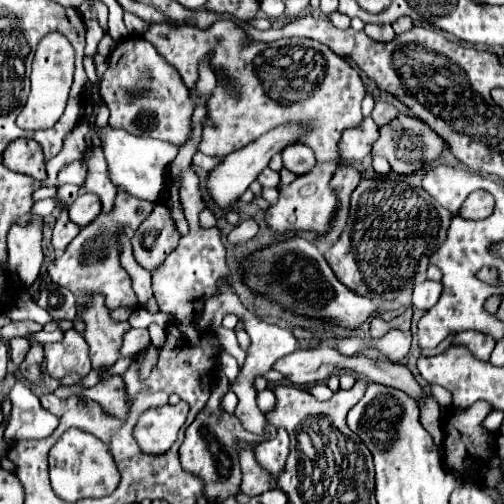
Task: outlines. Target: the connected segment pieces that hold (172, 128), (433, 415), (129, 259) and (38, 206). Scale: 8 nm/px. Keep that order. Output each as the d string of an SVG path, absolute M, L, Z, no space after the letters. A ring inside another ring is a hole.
M126 37L118 41L116 49L108 57L108 63L110 67L100 79L100 91L104 103L110 109L110 125L140 137L152 137L182 145L190 135L192 101L184 81L180 81L180 73L176 73L176 69L172 69L172 65L168 65L168 61L156 53L156 47L142 37ZM144 75L150 77L150 81L146 81L150 95L142 95L132 101L128 97L128 87L134 85L136 89L136 81L140 81Z
M431 396L426 397L424 400L419 401L420 407L420 421L423 427L432 435L435 445L442 449L443 431L440 421L440 407L436 400Z
M122 233L118 237L120 241L120 249L124 249L120 253L120 263L122 267L127 271L128 275L132 277L132 287L136 289L136 295L138 295L138 301L140 301L140 307L146 305L146 301L152 297L152 273L146 271L132 255L132 245L130 245L130 239L126 237L125 233Z
M46 199L46 201L36 201L30 209L30 215L40 215L40 217L46 217L50 213L54 213L56 209L56 199Z

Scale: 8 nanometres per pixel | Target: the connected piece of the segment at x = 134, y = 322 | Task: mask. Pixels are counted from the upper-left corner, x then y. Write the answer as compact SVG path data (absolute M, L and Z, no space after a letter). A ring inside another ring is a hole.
M138 308L132 315L130 315L130 319L128 319L128 323L132 325L132 327L148 327L150 323L157 323L161 327L165 328L166 325L173 320L173 316L170 314L157 312L155 314L148 313L146 309ZM164 315L164 317L162 317Z

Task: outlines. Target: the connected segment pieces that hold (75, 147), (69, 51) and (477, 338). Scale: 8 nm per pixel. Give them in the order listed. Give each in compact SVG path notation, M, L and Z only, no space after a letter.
M92 112L91 115L83 118L76 129L64 140L62 151L56 157L46 163L48 167L48 177L44 181L44 186L58 185L58 171L66 165L67 162L82 160L87 150L85 142L85 135L90 130L90 124L95 120L96 114Z
M48 33L36 49L32 63L32 91L22 113L16 119L16 125L22 129L48 129L62 117L68 99L68 91L74 77L74 49L62 33Z
M464 331L458 333L454 343L458 345L468 345L470 351L480 359L480 361L488 361L490 353L496 345L496 341L492 341L492 337L484 337L484 333L472 333L472 331Z

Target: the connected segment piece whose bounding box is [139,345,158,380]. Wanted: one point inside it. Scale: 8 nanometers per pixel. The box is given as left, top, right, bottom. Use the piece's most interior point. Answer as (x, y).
(149, 359)

